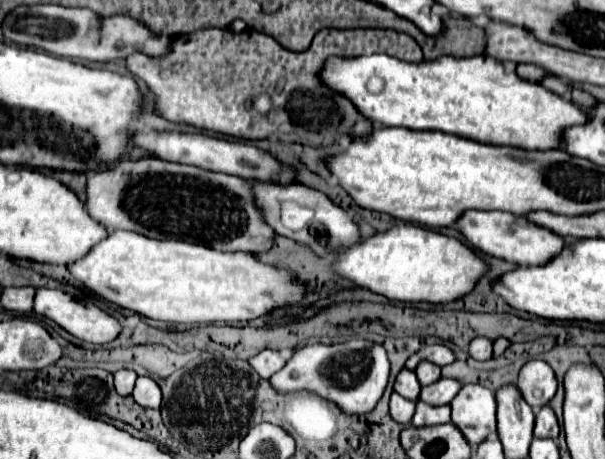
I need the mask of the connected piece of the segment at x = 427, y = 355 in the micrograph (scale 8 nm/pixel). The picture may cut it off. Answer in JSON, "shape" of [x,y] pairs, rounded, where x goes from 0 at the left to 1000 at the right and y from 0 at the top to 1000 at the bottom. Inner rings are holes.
{"shape":[[[702,752],[702,756],[696,756],[689,769],[683,769],[683,773],[673,782],[669,800],[679,804],[679,808],[686,808],[696,786],[712,786],[712,791],[732,800],[732,795],[749,791],[749,786],[752,786],[752,773],[749,773],[749,765],[745,765],[742,756],[736,756],[736,752]]]}

